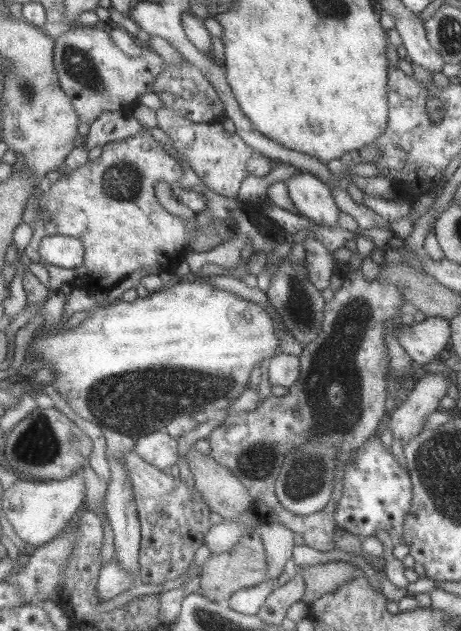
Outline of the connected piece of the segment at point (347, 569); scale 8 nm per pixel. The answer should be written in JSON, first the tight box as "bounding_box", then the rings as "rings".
{"bounding_box":[297,561,362,604],"rings":[[[341,561],[301,566],[297,568],[297,572],[304,585],[303,595],[299,601],[307,604],[326,593],[335,591],[340,585],[362,573],[356,566]]]}

